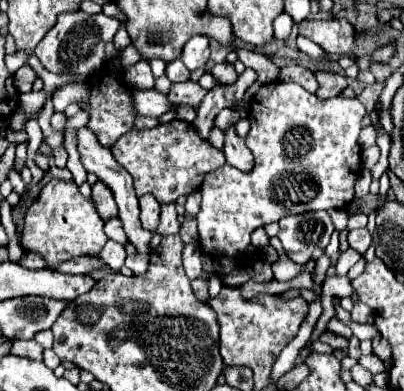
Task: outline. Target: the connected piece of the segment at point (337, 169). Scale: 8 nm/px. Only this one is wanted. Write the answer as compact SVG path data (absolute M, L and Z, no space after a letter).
M274 81L274 83L268 83L268 85L262 85L260 91L252 97L252 103L250 103L250 133L246 135L246 145L250 147L252 155L254 155L254 169L252 173L240 173L238 169L232 169L230 165L224 165L212 173L208 173L208 177L204 177L204 183L200 187L202 191L202 203L200 203L200 211L196 215L198 219L198 239L200 239L200 251L204 255L210 255L210 257L230 257L234 261L242 261L242 259L248 259L248 247L250 247L250 233L254 229L258 229L260 225L268 225L268 223L274 223L274 221L280 221L280 217L286 217L288 213L304 213L304 211L312 211L312 209L344 209L352 203L354 199L354 183L362 171L362 159L360 159L360 145L358 145L358 135L360 135L360 121L362 117L366 115L366 109L364 105L358 101L358 99L346 99L342 95L338 97L332 97L332 99L318 99L316 95L308 93L302 85L298 83L286 83L286 81Z

